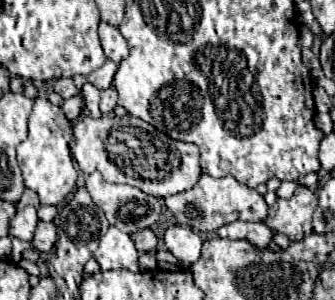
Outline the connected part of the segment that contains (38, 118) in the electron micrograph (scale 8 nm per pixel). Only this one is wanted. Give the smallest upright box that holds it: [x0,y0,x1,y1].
[17,97,77,205]

